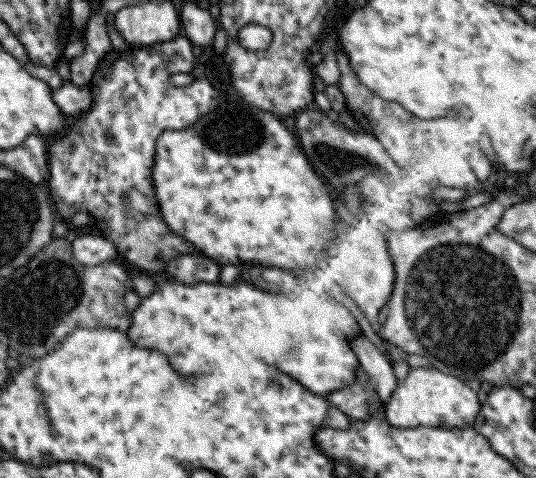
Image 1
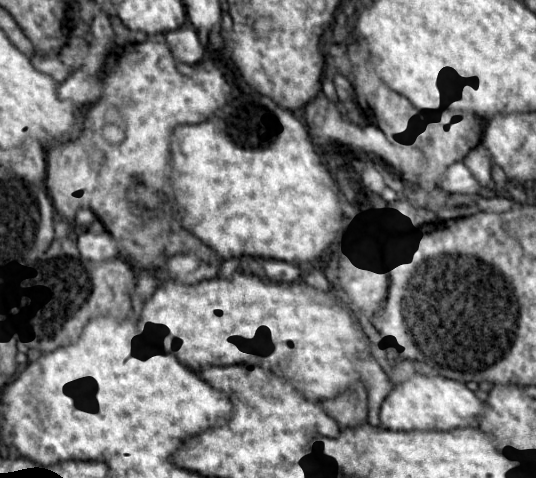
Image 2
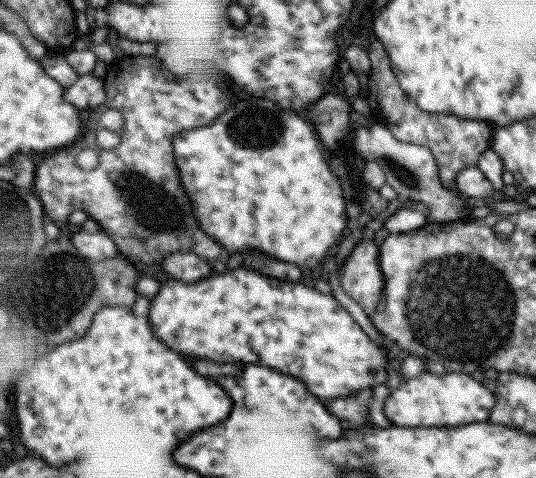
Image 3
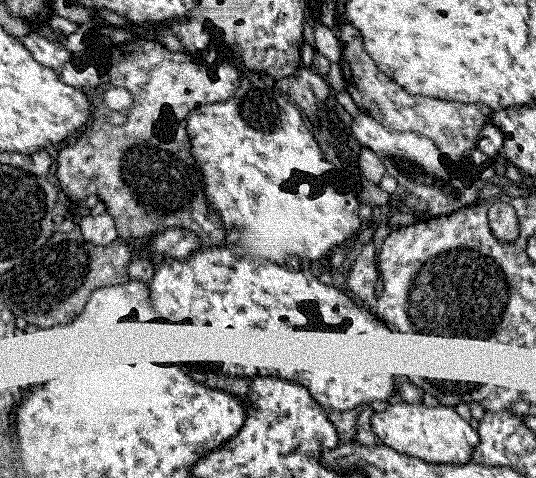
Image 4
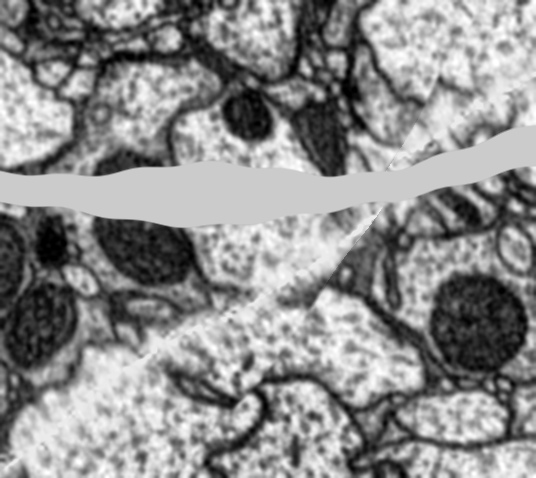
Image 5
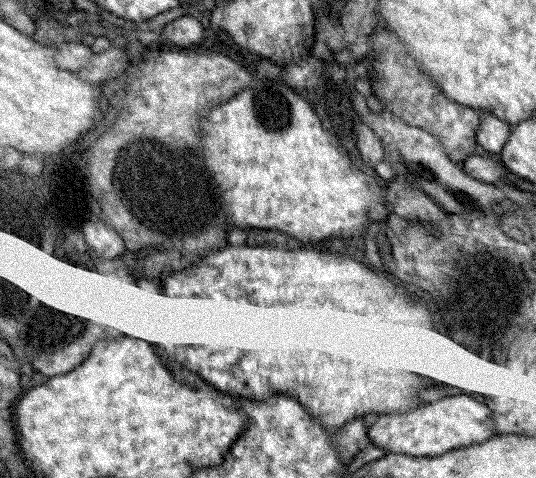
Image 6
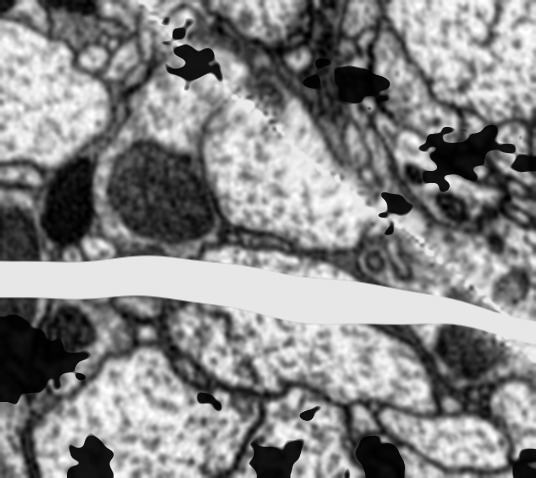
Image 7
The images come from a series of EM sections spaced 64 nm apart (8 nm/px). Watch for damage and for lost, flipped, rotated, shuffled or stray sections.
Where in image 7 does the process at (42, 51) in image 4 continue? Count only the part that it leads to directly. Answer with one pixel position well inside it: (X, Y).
(92, 58)

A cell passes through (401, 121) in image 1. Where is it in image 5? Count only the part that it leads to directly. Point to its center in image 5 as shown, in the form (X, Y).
(373, 102)

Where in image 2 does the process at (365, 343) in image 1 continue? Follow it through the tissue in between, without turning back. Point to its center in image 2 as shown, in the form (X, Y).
(379, 388)

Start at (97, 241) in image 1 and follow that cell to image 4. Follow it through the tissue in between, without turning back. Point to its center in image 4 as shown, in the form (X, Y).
(100, 230)

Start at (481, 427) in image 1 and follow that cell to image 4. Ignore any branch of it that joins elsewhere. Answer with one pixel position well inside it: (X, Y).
(505, 441)

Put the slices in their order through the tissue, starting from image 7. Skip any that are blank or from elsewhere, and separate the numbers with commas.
7, 6, 5, 4, 3, 2, 1

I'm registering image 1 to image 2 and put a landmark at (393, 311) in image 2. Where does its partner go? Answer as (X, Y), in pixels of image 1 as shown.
(396, 306)

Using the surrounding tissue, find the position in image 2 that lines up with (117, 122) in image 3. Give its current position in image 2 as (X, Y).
(121, 116)

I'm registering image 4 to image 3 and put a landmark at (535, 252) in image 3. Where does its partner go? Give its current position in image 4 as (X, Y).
(534, 238)

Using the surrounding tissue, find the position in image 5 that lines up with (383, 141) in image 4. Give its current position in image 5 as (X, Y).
(371, 152)

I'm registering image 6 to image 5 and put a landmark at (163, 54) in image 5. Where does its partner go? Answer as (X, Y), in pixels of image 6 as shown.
(184, 46)

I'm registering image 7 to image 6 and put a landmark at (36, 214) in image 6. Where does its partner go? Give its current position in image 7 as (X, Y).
(36, 226)

